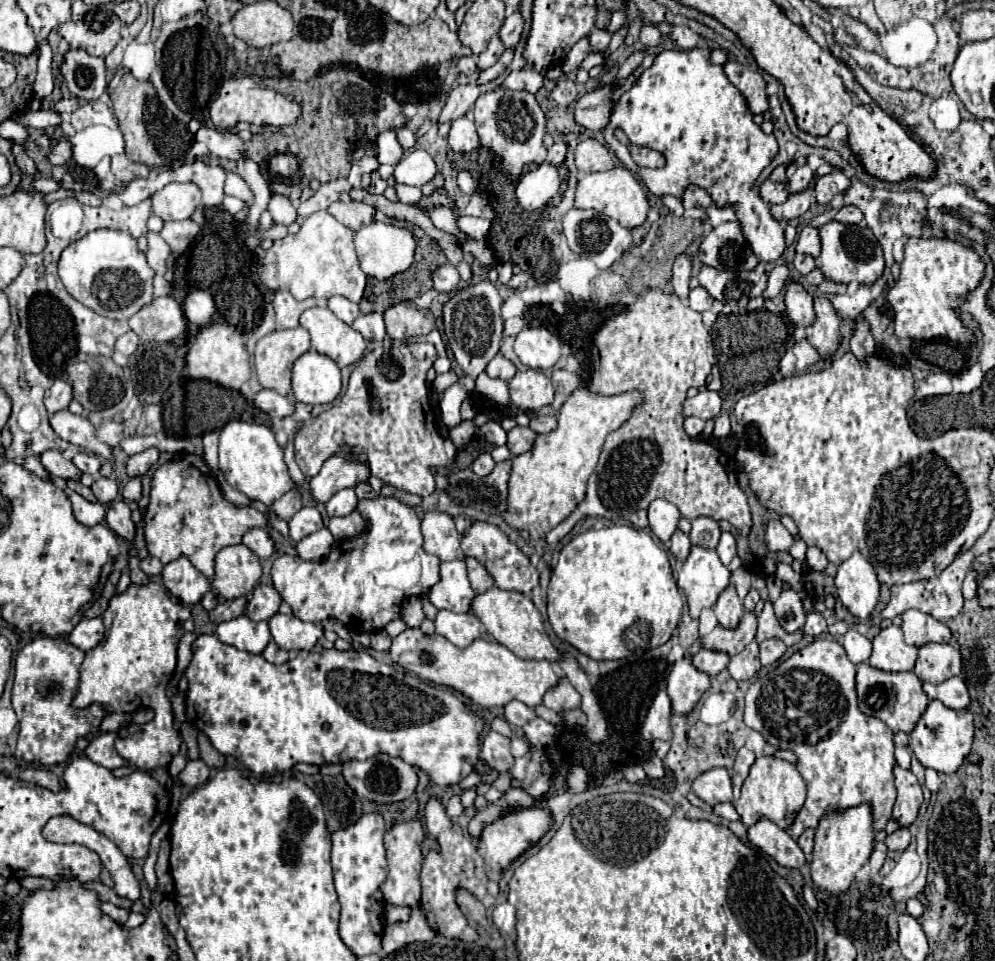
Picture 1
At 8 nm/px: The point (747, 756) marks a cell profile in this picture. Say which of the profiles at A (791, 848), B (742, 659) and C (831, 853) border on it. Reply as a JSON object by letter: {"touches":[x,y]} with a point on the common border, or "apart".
{"A":"apart","B":"apart","C":"apart"}

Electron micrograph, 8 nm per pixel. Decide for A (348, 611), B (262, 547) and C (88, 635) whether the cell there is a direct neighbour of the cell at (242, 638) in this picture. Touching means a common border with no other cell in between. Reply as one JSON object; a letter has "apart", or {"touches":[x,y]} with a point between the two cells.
{"A":"apart","B":"apart","C":"apart"}

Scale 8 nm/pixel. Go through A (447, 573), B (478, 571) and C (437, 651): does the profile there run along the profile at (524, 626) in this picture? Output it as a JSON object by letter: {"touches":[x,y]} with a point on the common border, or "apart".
{"A":{"touches":[470,603]},"B":{"touches":[484,590]},"C":{"touches":[516,654]}}

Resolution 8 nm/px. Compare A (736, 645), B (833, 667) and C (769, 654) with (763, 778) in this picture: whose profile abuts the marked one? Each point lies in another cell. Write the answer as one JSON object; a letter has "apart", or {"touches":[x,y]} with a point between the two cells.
{"A":"apart","B":{"touches":[805,795]},"C":"apart"}

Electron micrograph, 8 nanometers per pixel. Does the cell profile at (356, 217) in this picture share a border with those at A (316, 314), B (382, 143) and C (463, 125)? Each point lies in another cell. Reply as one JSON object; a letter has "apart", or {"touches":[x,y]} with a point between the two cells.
{"A":"apart","B":"apart","C":"apart"}

